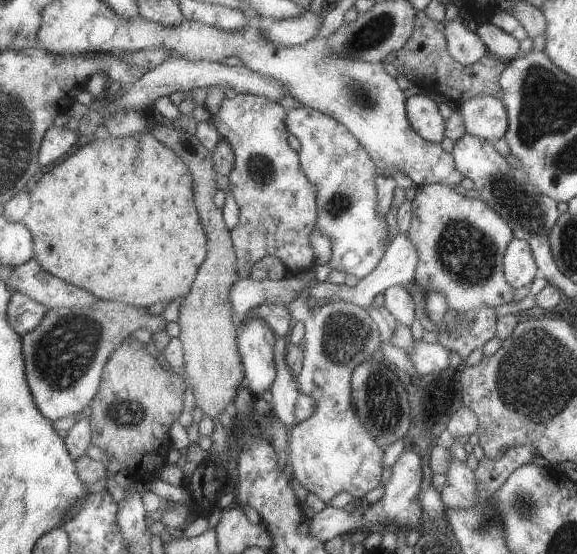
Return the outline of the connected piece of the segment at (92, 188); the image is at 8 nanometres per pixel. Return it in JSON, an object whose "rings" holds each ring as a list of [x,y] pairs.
{"rings":[[[152,130],[133,135],[133,137],[99,138],[83,146],[78,152],[70,156],[61,164],[44,174],[32,191],[33,207],[31,213],[25,217],[23,223],[33,231],[36,243],[35,259],[43,269],[53,275],[78,285],[87,291],[92,291],[99,299],[121,301],[135,307],[153,307],[159,301],[178,301],[184,298],[197,279],[199,268],[205,263],[209,255],[209,238],[206,226],[202,224],[198,213],[197,203],[194,201],[194,178],[190,167],[175,153],[171,146],[163,143]]]}

